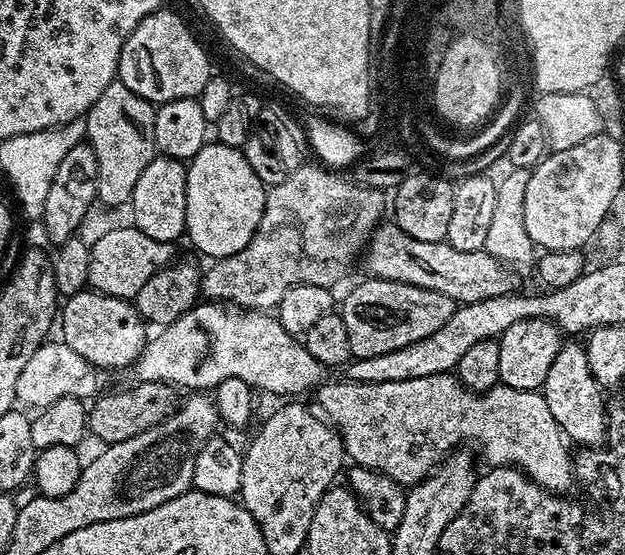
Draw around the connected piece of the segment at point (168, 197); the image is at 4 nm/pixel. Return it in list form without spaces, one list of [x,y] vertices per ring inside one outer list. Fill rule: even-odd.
[[[159,154],[153,162],[149,162],[149,166],[145,166],[141,178],[137,178],[137,186],[133,186],[129,211],[135,219],[132,220],[134,227],[140,228],[142,232],[149,234],[149,238],[157,242],[169,244],[178,241],[178,236],[184,235],[187,226],[187,170],[188,165],[184,161]]]

